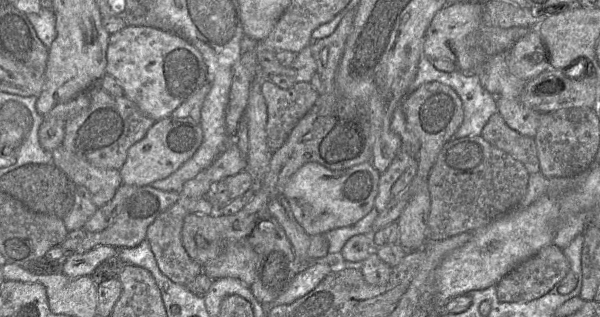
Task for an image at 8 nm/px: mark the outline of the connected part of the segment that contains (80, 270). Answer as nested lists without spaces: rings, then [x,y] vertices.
[[[99,246],[85,253],[67,253],[63,257],[62,273],[68,277],[90,276],[103,261],[117,256],[117,248]]]

